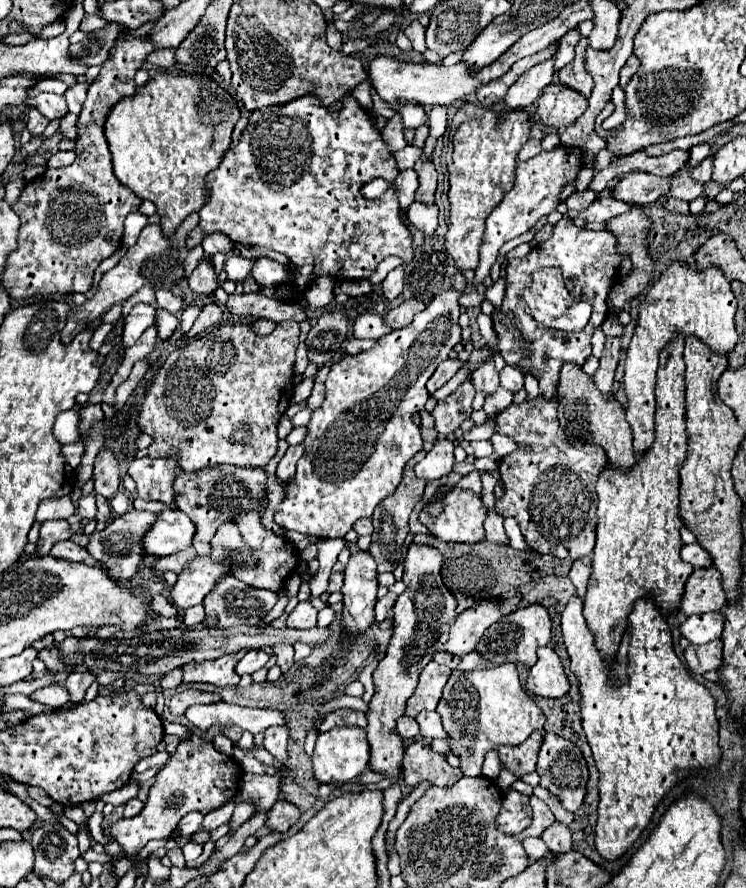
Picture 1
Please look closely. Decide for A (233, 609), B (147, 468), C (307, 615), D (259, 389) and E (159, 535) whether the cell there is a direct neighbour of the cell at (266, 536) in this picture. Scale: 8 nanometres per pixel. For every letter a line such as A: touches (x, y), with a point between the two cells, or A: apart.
A: touches (251, 586)
B: touches (173, 488)
C: apart
D: touches (221, 464)
E: touches (191, 521)

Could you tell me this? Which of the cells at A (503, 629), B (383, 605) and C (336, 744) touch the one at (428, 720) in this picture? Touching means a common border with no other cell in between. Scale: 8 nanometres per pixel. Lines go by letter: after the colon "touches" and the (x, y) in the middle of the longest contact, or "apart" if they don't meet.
A: apart
B: apart
C: apart

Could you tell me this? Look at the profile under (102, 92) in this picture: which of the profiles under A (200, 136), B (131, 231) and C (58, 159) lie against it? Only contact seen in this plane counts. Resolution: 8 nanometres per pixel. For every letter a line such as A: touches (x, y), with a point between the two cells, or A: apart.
A: touches (110, 151)
B: touches (123, 225)
C: touches (67, 164)

